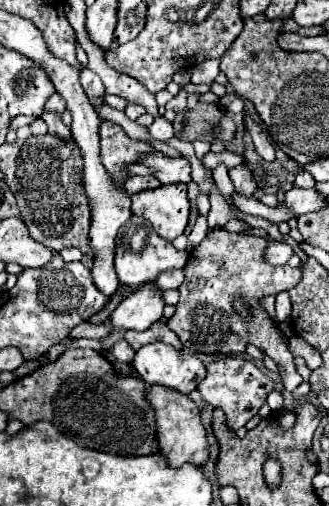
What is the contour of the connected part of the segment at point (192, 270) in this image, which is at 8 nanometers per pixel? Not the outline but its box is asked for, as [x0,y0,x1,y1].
[168,229,302,391]

